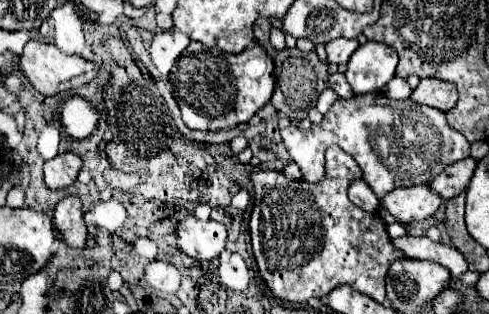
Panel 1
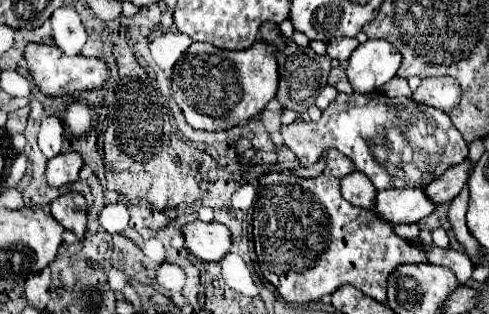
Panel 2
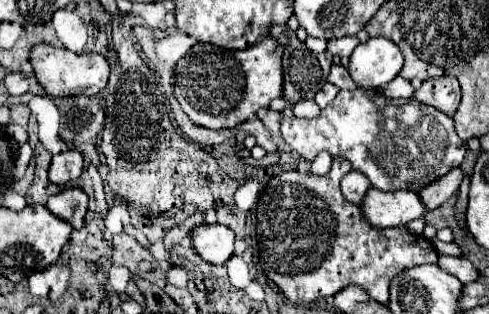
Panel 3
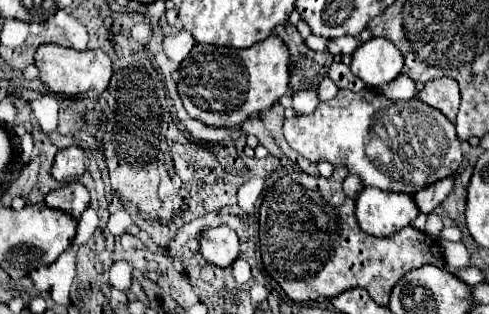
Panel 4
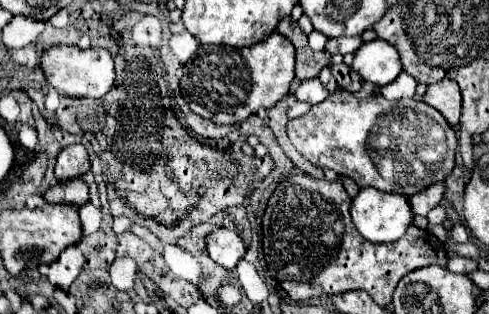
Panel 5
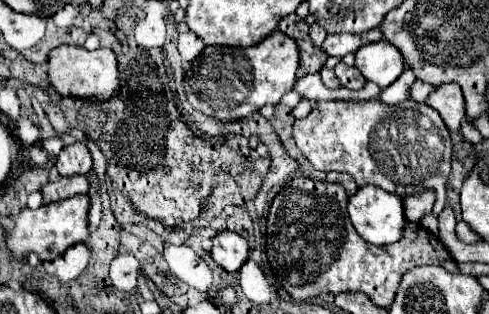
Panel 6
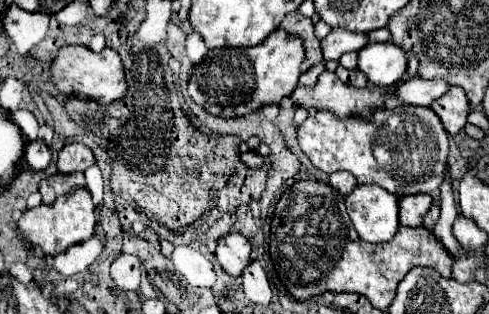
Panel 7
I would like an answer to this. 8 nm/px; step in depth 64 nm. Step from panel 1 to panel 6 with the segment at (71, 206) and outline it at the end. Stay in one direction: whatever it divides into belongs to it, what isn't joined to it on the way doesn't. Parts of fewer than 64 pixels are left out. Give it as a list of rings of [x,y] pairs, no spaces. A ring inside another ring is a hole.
[[[74,176],[74,178],[58,178],[48,182],[42,188],[44,194],[44,204],[56,202],[56,200],[66,200],[78,194],[88,194],[88,180],[86,176]]]

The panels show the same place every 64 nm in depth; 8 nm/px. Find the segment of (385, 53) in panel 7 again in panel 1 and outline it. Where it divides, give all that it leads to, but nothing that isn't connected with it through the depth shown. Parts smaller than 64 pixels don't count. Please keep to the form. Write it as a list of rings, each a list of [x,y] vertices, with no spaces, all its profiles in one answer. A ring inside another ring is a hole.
[[[366,42],[352,54],[348,62],[348,84],[352,86],[354,94],[378,92],[394,76],[396,64],[398,54],[394,48],[380,42]]]

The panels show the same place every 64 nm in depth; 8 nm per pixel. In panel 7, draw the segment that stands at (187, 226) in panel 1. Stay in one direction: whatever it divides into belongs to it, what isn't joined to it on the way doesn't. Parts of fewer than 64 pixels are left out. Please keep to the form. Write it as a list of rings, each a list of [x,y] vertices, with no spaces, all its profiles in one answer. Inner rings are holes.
[[[228,232],[222,238],[218,238],[218,246],[214,252],[216,260],[230,276],[240,276],[240,272],[250,262],[250,254],[252,254],[252,248],[248,238],[236,232]]]

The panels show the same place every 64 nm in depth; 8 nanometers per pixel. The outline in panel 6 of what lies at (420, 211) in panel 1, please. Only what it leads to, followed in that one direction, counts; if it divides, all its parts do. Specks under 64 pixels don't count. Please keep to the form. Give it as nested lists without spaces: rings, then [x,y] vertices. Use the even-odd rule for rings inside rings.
[[[362,186],[354,196],[350,196],[348,202],[348,214],[356,228],[356,232],[368,240],[370,244],[392,244],[402,238],[402,230],[406,226],[406,214],[404,214],[404,202],[400,196],[384,192],[376,186]]]

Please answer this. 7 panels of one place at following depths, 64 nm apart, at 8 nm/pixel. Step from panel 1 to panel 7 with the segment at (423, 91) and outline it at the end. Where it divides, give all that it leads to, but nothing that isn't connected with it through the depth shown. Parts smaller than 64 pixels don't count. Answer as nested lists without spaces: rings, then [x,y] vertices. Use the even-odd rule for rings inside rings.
[[[450,86],[444,96],[436,98],[430,104],[430,108],[440,116],[446,132],[452,136],[464,128],[468,112],[470,112],[468,98],[460,86]]]

